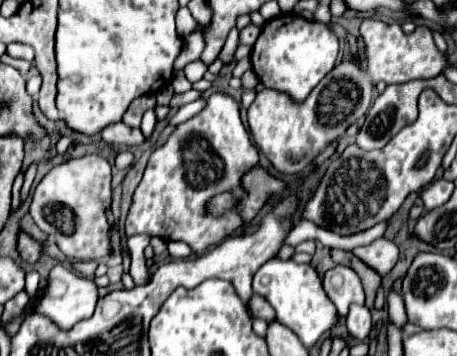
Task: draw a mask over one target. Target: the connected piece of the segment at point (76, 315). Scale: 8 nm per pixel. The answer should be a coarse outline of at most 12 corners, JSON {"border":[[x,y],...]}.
{"border":[[56,265],[54,325],[72,329],[98,301],[94,281]]}

